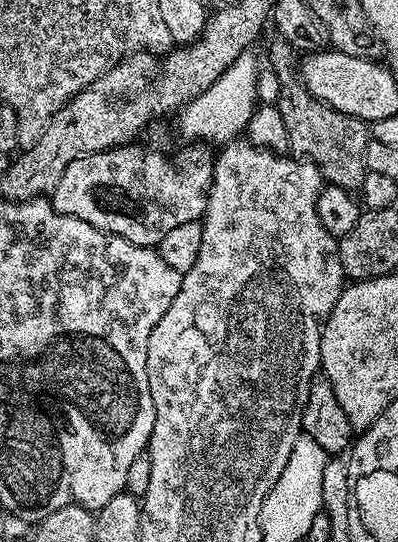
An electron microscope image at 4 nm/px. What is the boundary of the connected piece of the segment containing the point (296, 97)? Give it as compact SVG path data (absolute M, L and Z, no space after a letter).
M277 41L278 43L274 43L270 47L270 61L268 61L269 66L274 69L276 73L276 77L279 78L280 81L280 95L277 101L276 106L280 111L280 117L284 119L284 126L287 130L288 141L289 141L289 150L293 152L295 156L298 157L308 157L311 163L314 163L320 169L320 173L322 174L323 180L326 183L335 183L336 185L340 185L345 191L349 191L351 193L357 192L359 188L361 188L362 182L364 181L364 177L366 176L366 162L364 161L364 157L362 154L364 153L364 149L370 144L370 140L372 138L371 132L368 130L367 124L363 123L361 119L357 119L356 117L352 117L348 113L340 113L336 109L332 109L332 105L328 105L324 101L320 101L316 98L315 95L308 90L308 88L302 84L302 76L300 74L299 68L296 66L296 59L294 63L294 55L296 56L295 48L291 47L289 43L285 41Z

